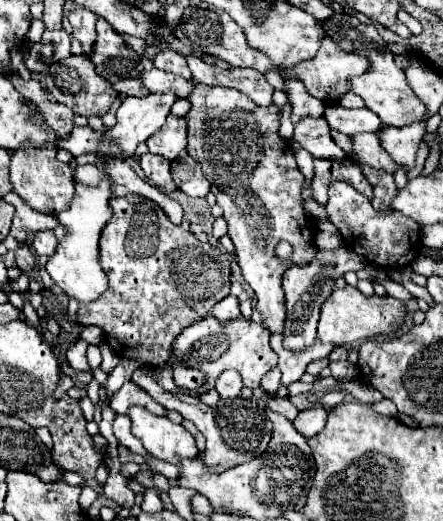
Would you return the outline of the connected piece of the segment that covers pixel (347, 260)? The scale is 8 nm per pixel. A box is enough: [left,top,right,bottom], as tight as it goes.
[283,247,367,351]

